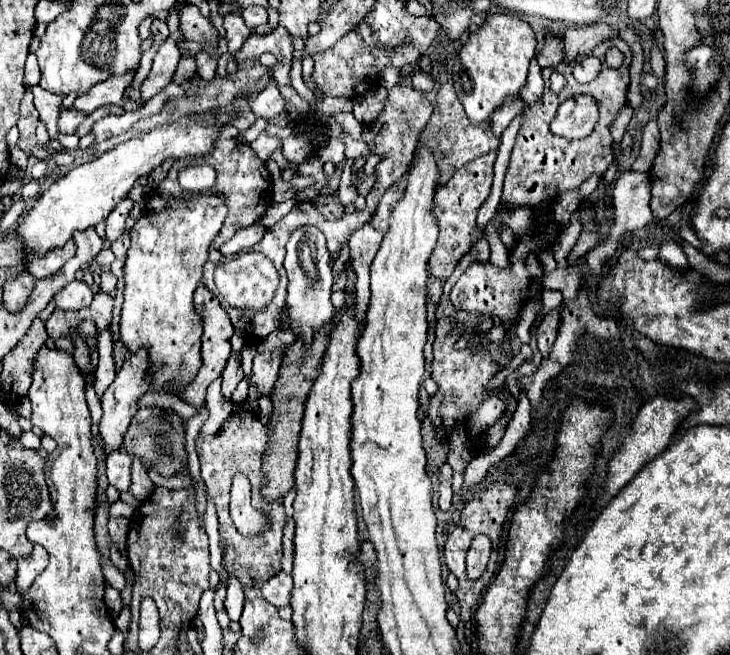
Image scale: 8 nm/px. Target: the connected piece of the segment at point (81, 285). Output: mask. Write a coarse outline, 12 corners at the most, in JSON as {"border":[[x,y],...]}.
{"border":[[75,280],[53,296],[61,310],[81,310],[91,304],[93,292]]}

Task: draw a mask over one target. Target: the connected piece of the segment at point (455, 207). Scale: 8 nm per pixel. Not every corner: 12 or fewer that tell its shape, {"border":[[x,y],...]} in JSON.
{"border":[[487,152],[445,182],[435,196],[439,242],[429,272],[449,278],[481,238],[497,154]]}

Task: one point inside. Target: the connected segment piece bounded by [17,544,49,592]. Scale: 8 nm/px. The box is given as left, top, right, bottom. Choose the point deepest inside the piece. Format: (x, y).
(29, 568)

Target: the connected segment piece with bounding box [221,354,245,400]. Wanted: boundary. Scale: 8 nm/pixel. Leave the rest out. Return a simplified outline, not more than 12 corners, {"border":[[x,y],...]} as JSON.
{"border":[[229,356],[223,370],[223,396],[231,400],[243,380],[239,356]]}

